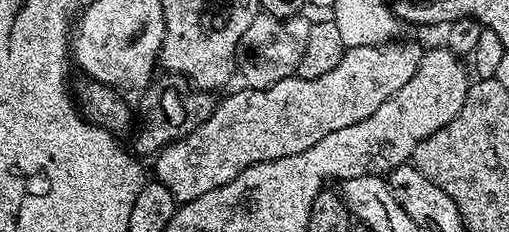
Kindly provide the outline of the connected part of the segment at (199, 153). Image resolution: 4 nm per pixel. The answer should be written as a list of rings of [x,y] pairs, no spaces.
[[[400,41],[383,42],[381,46],[349,46],[345,49],[342,60],[338,60],[338,65],[331,72],[326,72],[326,76],[318,76],[318,80],[302,80],[293,76],[278,80],[278,84],[270,88],[239,88],[224,99],[221,97],[213,115],[204,124],[185,138],[164,146],[155,155],[155,181],[161,182],[174,195],[177,203],[183,204],[226,184],[247,166],[306,152],[306,148],[314,148],[314,144],[318,144],[318,140],[323,140],[325,136],[330,136],[330,132],[338,132],[338,128],[366,120],[366,116],[390,100],[390,96],[394,96],[394,92],[398,92],[398,88],[402,88],[402,84],[406,84],[406,80],[410,80],[410,76],[414,76],[420,66],[422,50],[412,42]]]

